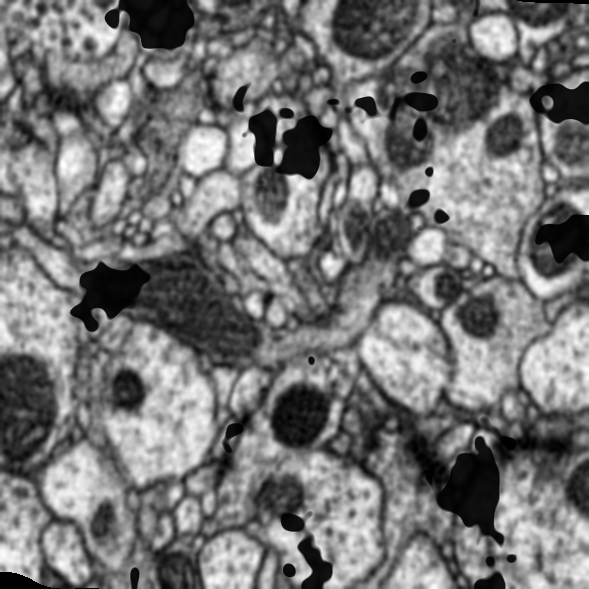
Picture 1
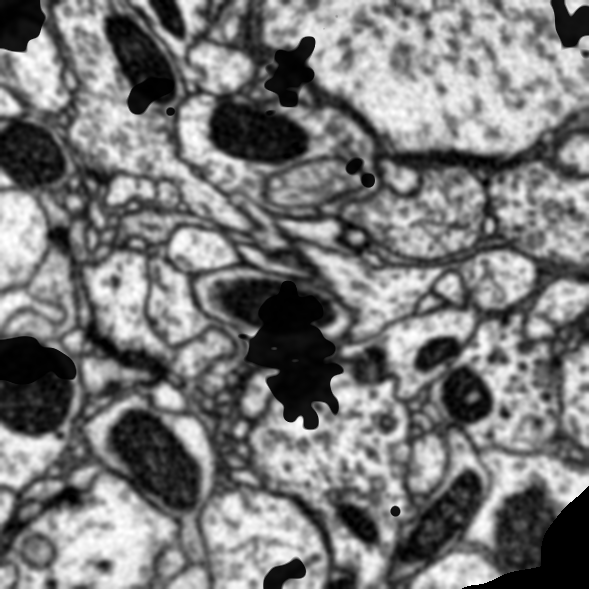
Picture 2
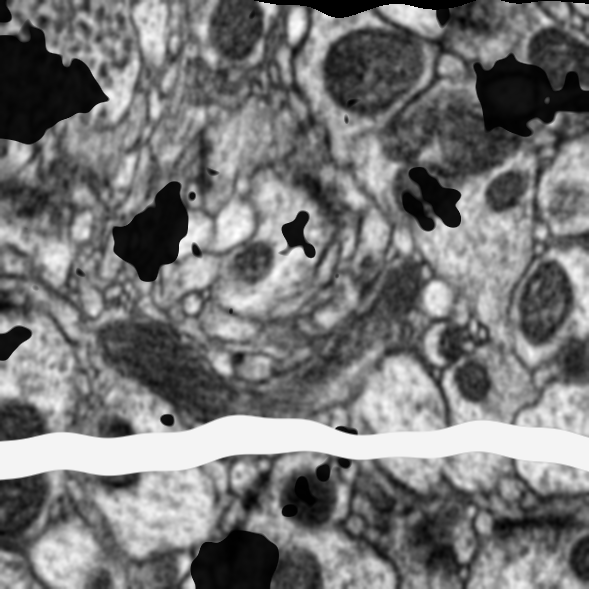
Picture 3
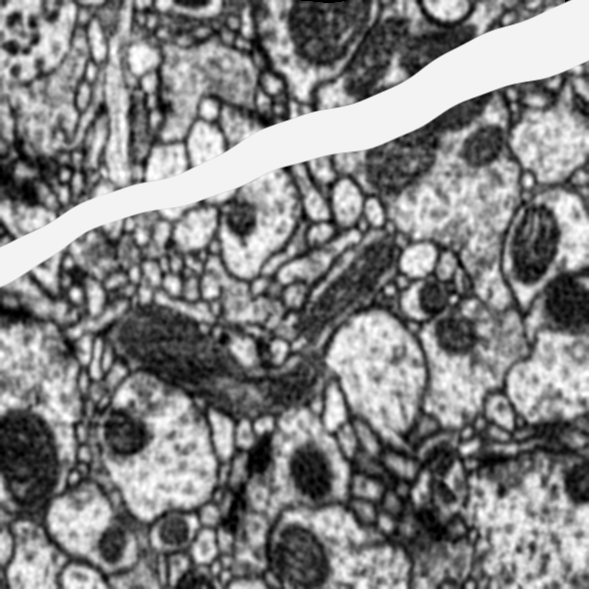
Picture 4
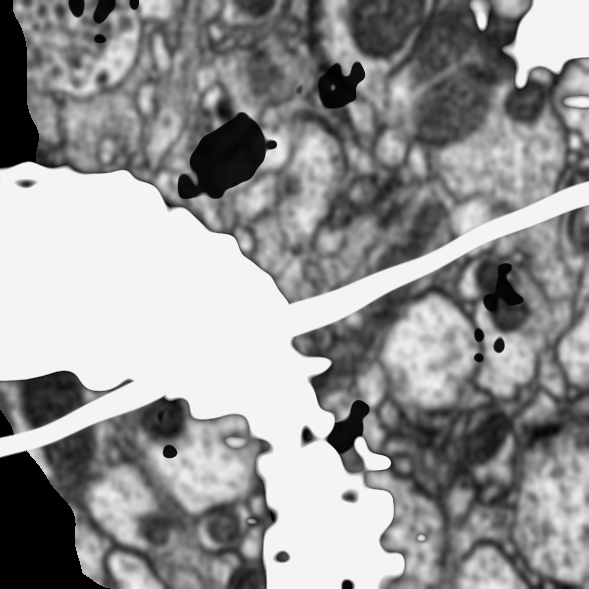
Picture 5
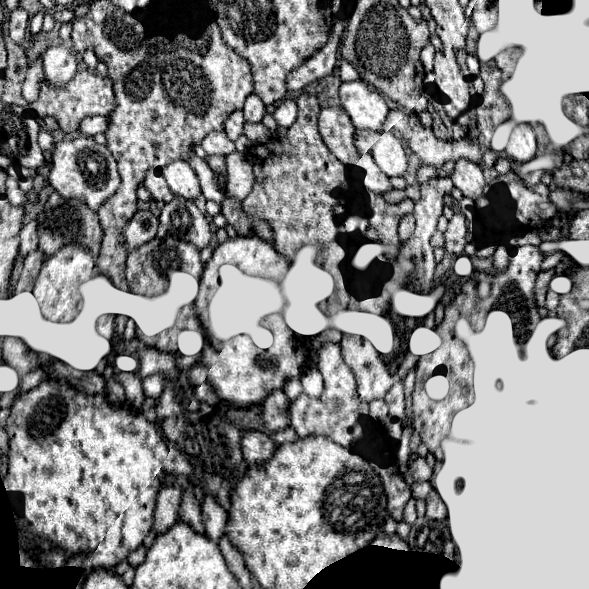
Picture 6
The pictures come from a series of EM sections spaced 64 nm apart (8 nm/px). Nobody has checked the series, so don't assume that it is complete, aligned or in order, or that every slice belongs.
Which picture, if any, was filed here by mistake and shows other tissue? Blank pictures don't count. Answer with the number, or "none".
2

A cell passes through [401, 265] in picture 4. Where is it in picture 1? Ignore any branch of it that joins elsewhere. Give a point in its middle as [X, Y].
[428, 247]

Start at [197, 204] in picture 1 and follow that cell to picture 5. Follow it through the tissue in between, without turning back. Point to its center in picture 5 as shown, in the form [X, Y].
[250, 203]

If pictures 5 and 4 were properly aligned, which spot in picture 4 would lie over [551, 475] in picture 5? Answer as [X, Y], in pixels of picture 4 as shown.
[494, 497]

